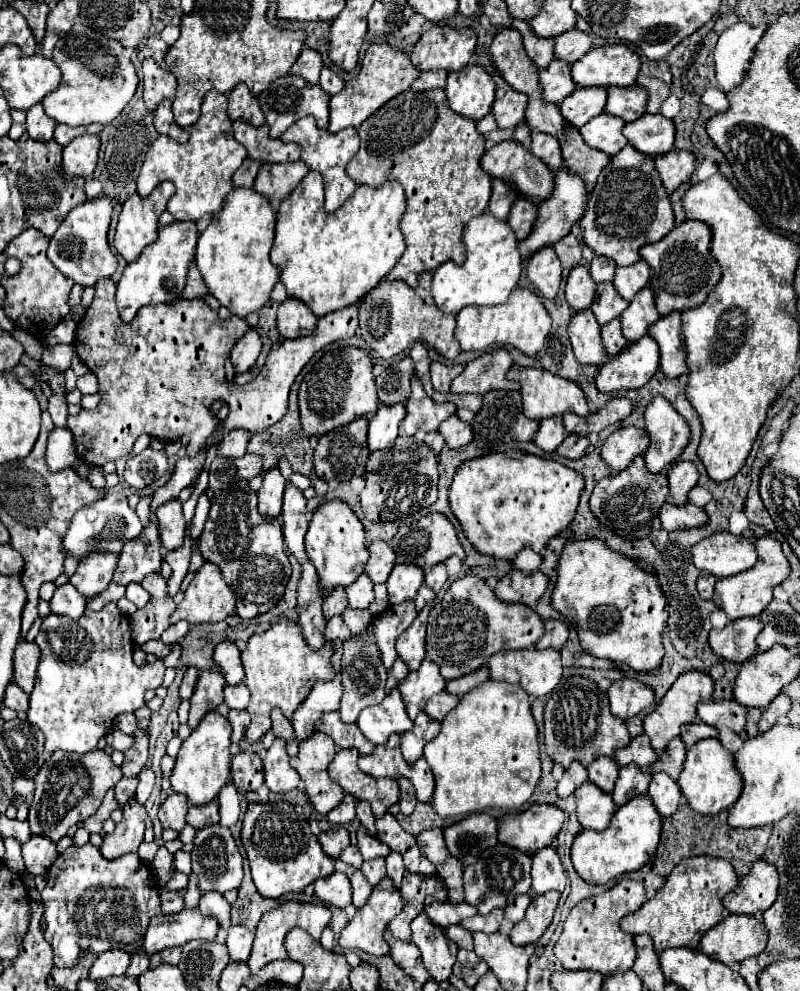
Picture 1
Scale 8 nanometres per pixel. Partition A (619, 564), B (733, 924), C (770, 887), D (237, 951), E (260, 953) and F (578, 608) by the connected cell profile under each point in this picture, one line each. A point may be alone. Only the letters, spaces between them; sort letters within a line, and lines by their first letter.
A F
B
C
D
E

